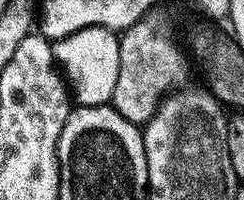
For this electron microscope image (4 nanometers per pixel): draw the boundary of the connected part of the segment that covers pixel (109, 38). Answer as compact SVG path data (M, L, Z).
M92 26L84 27L84 29L76 32L72 32L71 35L64 36L62 39L55 41L53 43L54 47L54 60L58 63L67 83L69 89L72 91L72 98L78 106L105 106L107 103L113 99L114 89L116 88L116 76L120 72L120 48L118 47L119 35L115 31L109 30L106 27L102 26Z

